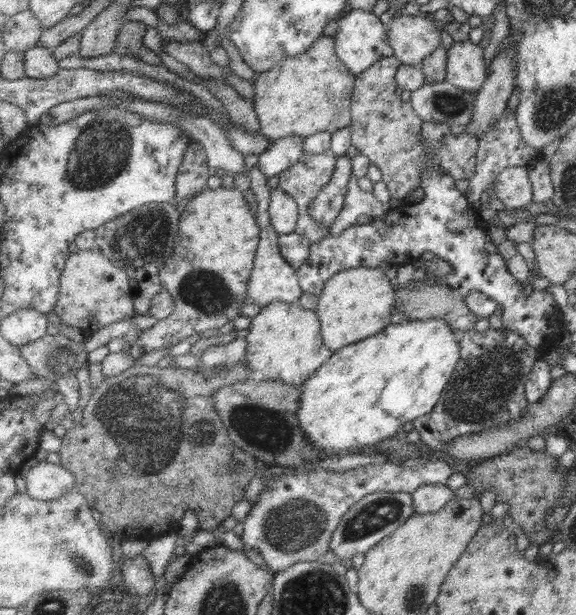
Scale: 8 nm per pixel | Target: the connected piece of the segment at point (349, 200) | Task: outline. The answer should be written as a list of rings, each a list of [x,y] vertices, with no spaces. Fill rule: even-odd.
[[[352,176],[348,184],[348,193],[345,197],[345,206],[341,210],[337,220],[330,228],[331,236],[341,236],[347,228],[356,225],[357,220],[365,215],[385,219],[387,212],[391,209],[390,204],[377,200],[370,191],[360,187],[357,176]]]

